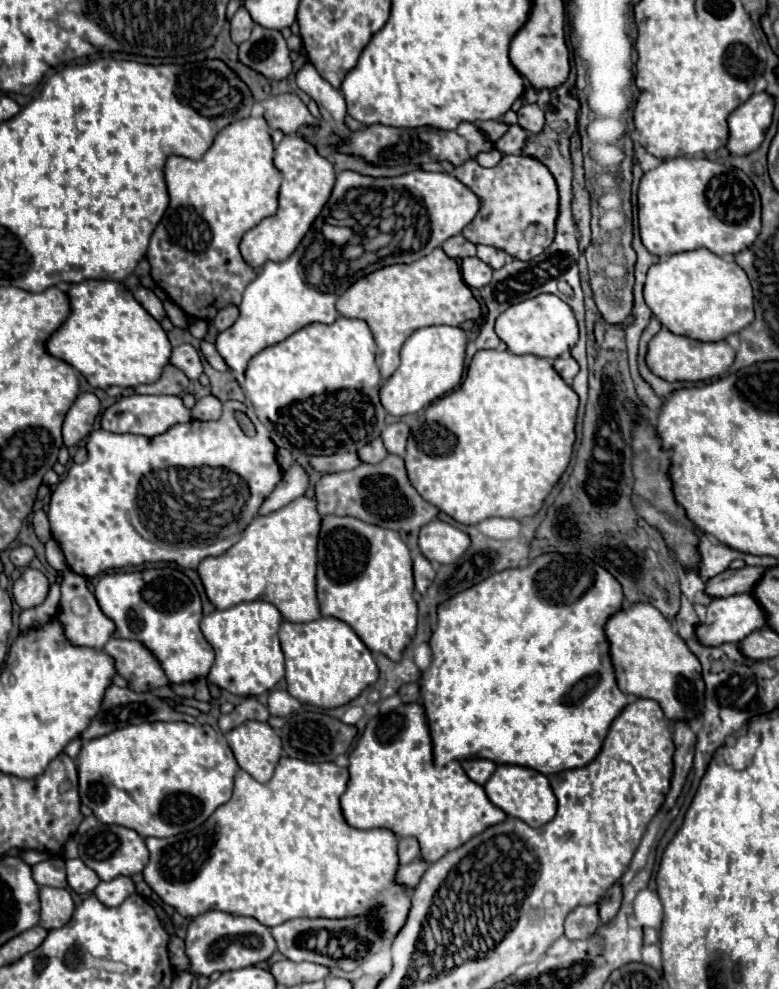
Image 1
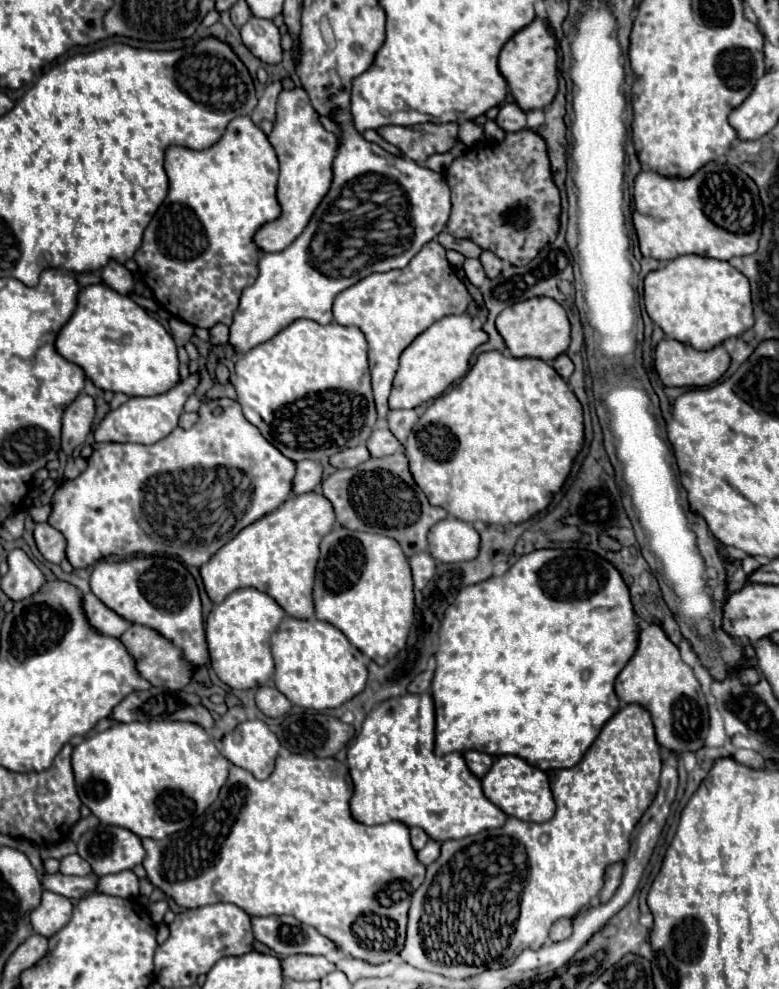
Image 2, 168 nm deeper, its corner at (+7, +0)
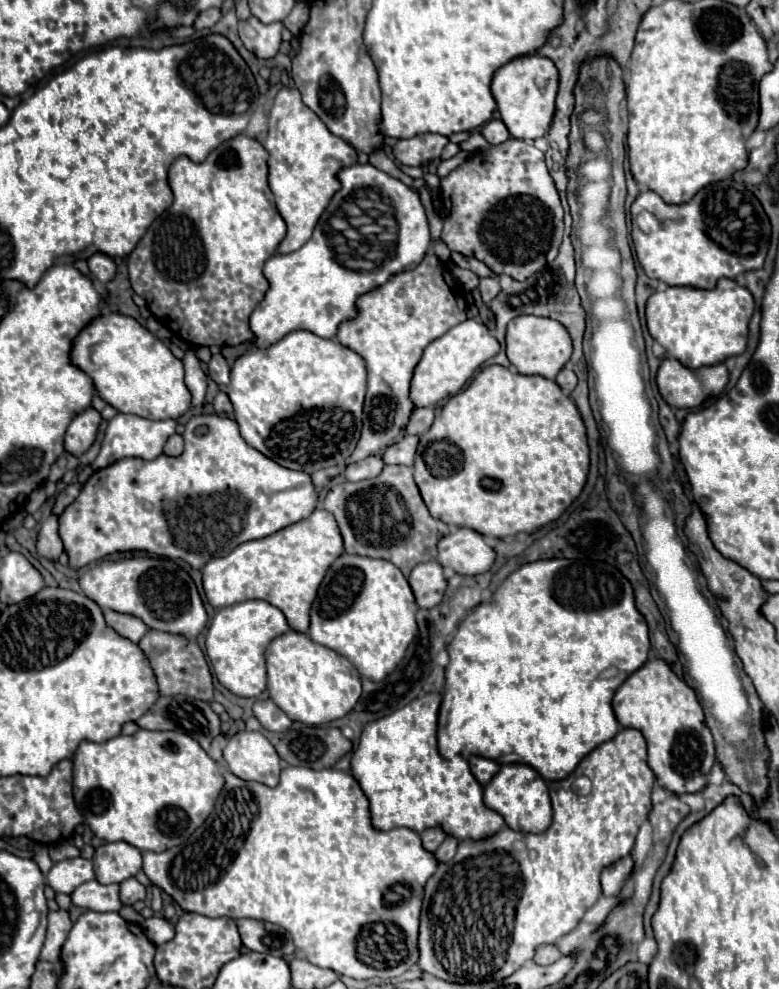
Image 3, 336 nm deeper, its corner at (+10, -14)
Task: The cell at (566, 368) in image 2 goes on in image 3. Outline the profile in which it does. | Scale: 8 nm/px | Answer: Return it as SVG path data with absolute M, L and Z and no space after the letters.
M562 368L558 372L558 376L556 376L556 384L564 390L564 394L570 394L574 390L574 386L576 386L576 374L572 370Z

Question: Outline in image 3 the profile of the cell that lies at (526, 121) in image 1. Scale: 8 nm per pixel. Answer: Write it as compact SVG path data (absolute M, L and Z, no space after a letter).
M490 120L488 124L484 124L482 128L482 136L490 142L490 144L500 144L500 142L506 142L510 136L506 124L502 120Z

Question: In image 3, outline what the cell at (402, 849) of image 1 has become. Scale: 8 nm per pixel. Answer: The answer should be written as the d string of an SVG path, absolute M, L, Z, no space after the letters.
M428 828L428 830L424 830L424 832L420 834L420 838L422 838L424 850L434 852L434 850L442 844L442 840L446 838L446 834L444 834L440 828Z

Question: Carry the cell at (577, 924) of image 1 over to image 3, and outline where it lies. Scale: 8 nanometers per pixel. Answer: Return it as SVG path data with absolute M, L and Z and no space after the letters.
M544 944L544 946L538 946L536 956L534 956L534 962L540 964L540 966L548 966L548 964L556 962L560 956L562 956L562 954L560 954L558 946L554 946L554 944Z

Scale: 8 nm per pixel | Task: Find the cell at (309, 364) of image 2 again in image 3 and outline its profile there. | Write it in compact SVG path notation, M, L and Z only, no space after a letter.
M296 330L280 342L242 354L230 370L228 398L234 406L242 438L284 468L312 474L322 468L340 466L356 448L362 432L362 404L366 394L364 360L336 340L320 338L308 330Z

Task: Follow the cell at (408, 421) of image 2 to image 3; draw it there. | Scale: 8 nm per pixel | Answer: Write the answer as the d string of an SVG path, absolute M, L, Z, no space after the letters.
M416 408L412 412L412 418L408 420L406 434L410 436L424 434L432 426L432 420L434 420L434 408Z

